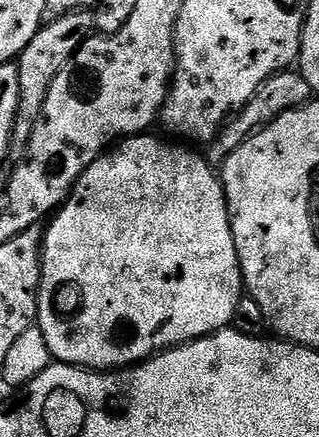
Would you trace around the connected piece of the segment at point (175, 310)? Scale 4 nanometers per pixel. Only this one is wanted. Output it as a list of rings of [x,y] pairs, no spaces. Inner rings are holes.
[[[144,132],[138,136],[128,136],[114,148],[100,154],[94,164],[79,177],[66,201],[54,211],[53,217],[46,223],[37,324],[45,336],[45,344],[49,344],[52,359],[55,362],[64,362],[69,368],[110,372],[134,366],[136,362],[143,362],[160,350],[170,350],[172,346],[195,342],[207,334],[226,330],[234,323],[237,304],[245,296],[243,273],[233,240],[231,217],[227,211],[227,197],[220,175],[211,171],[214,170],[212,163],[208,162],[202,153],[194,154],[178,141],[166,142],[165,139],[154,138],[153,135],[154,133]]]

